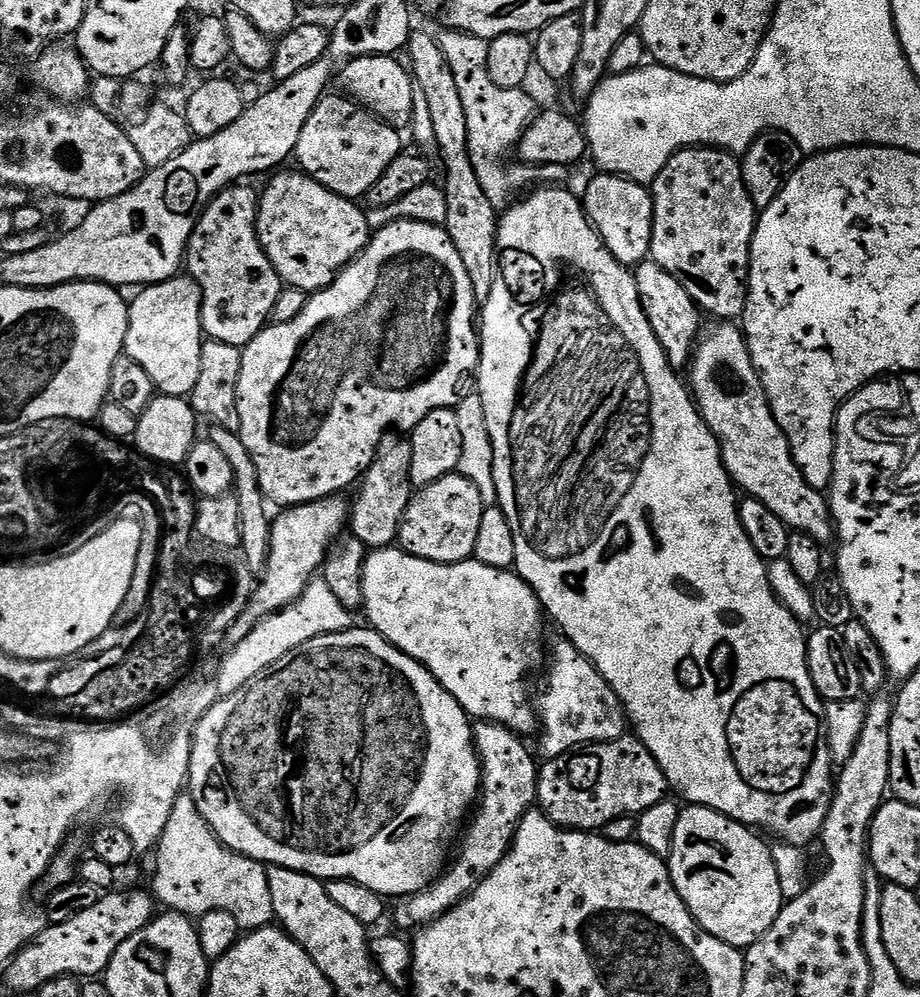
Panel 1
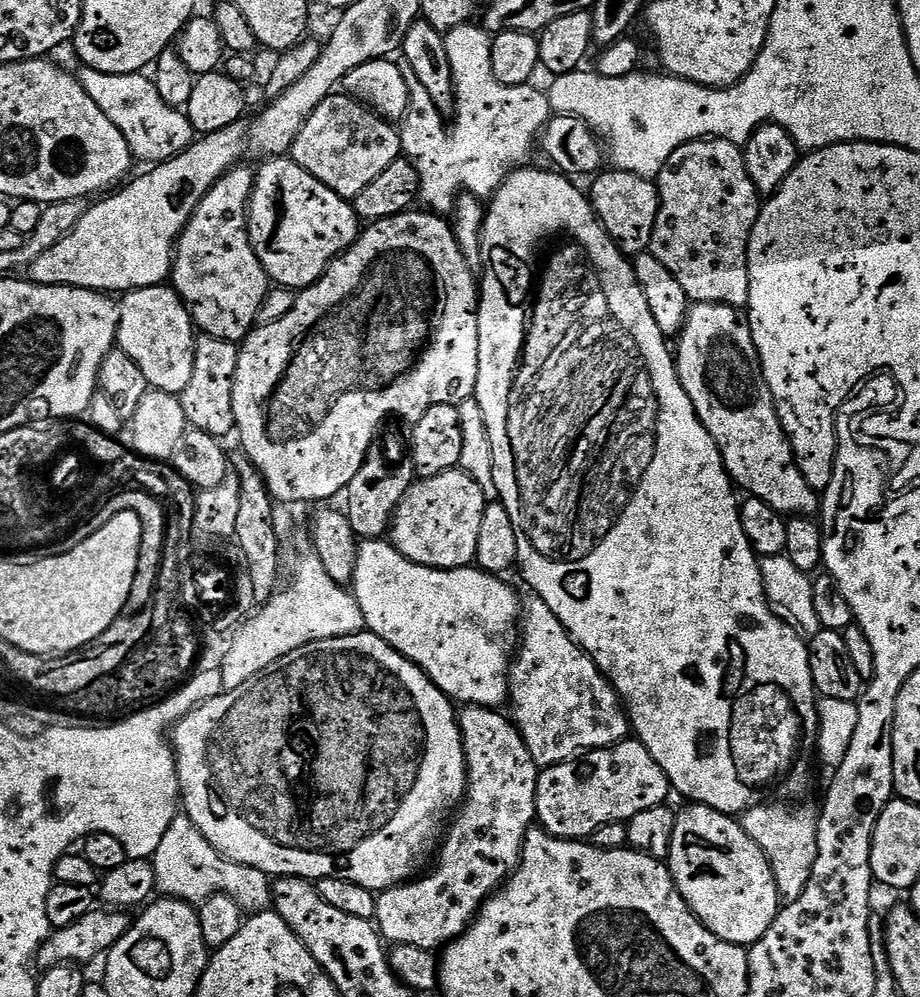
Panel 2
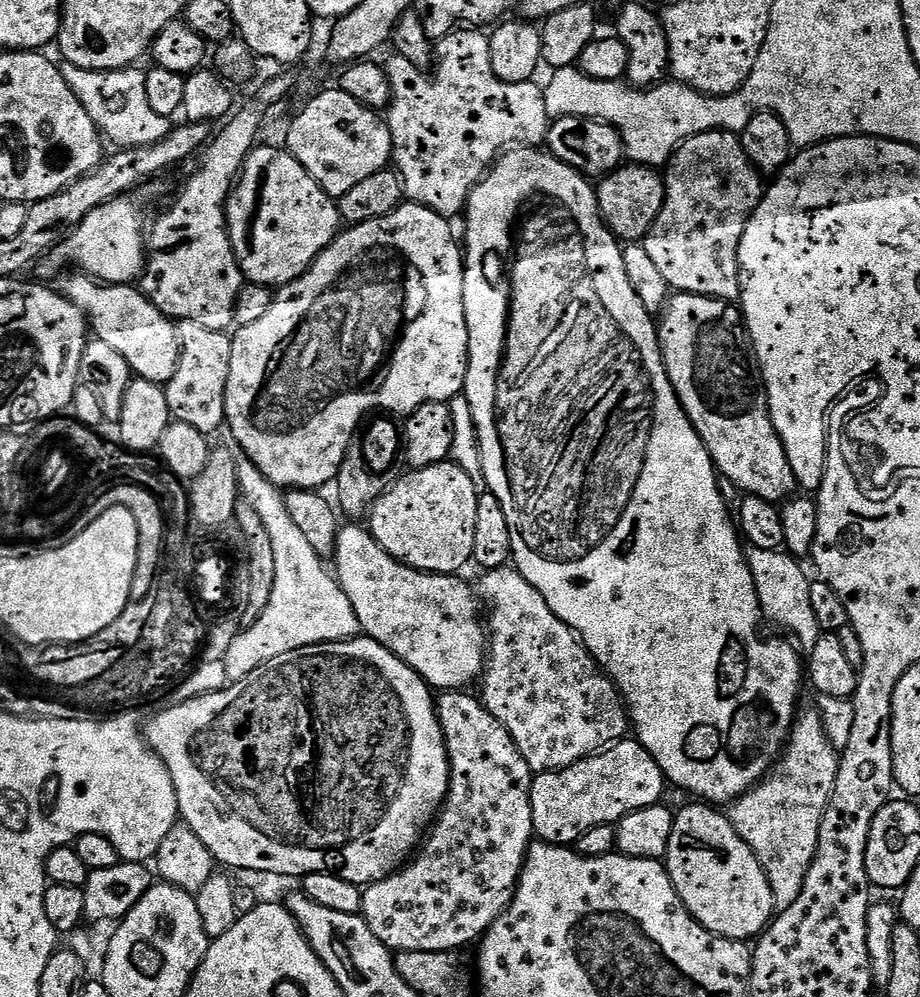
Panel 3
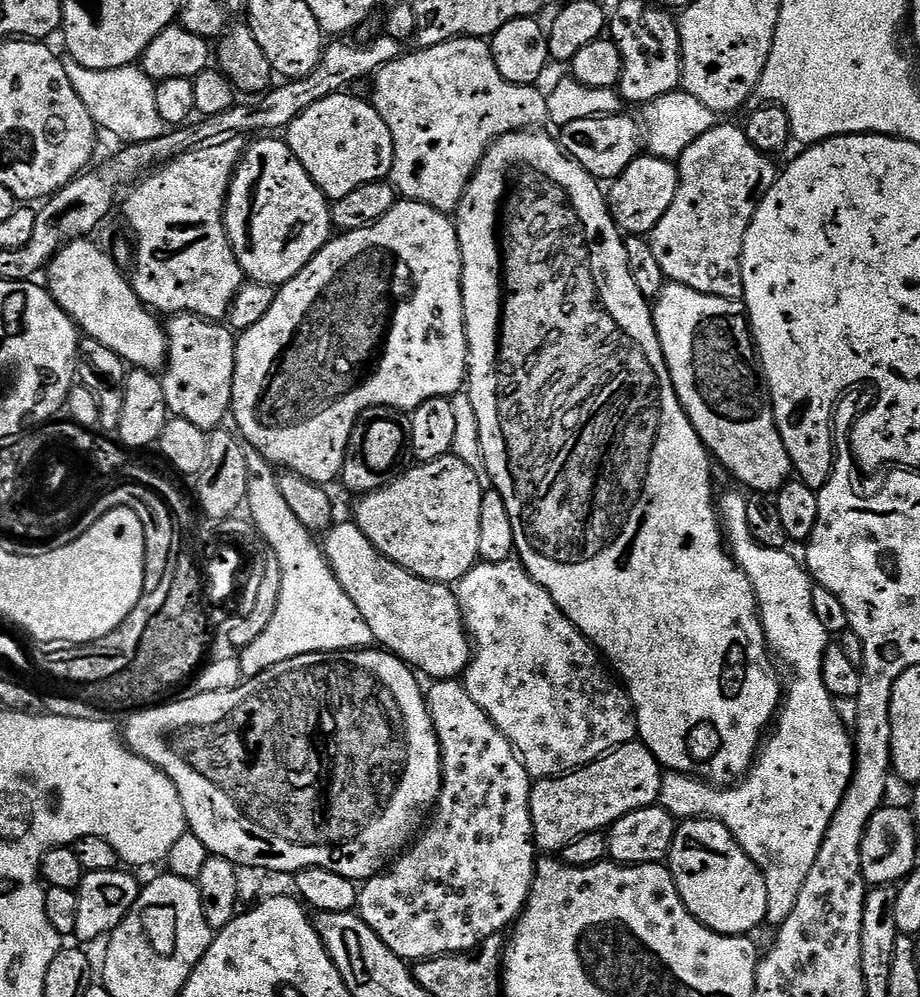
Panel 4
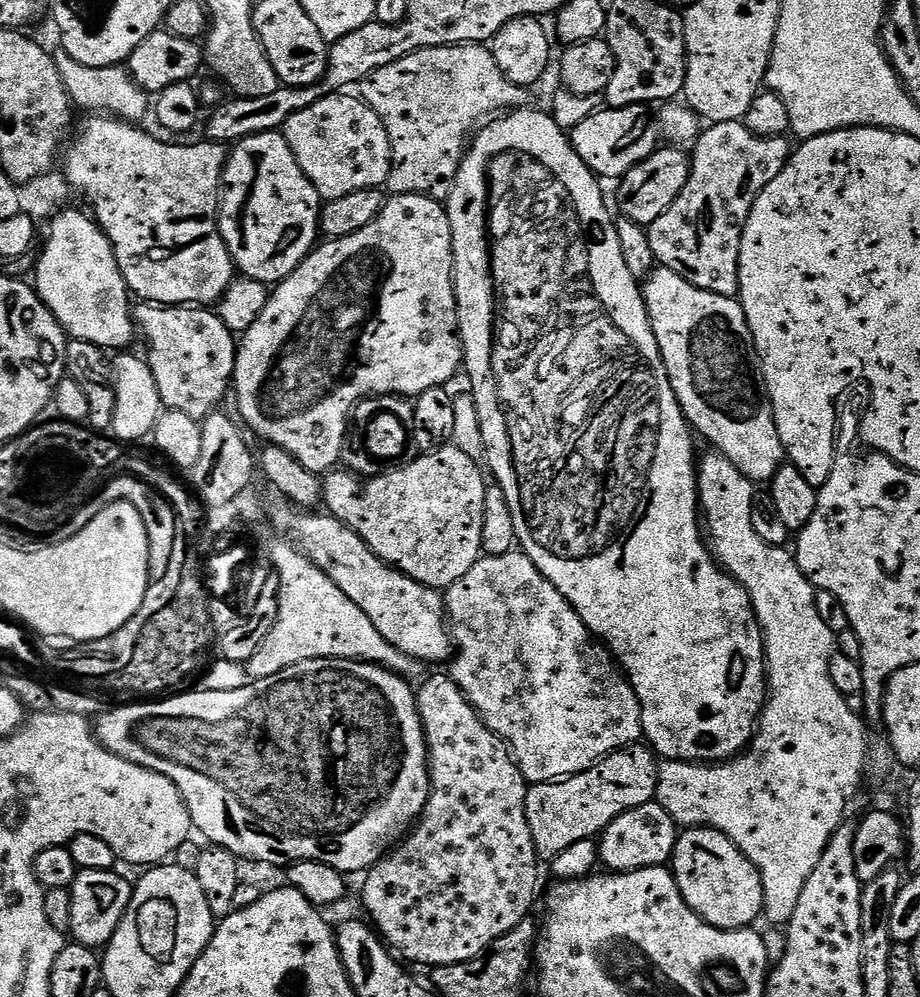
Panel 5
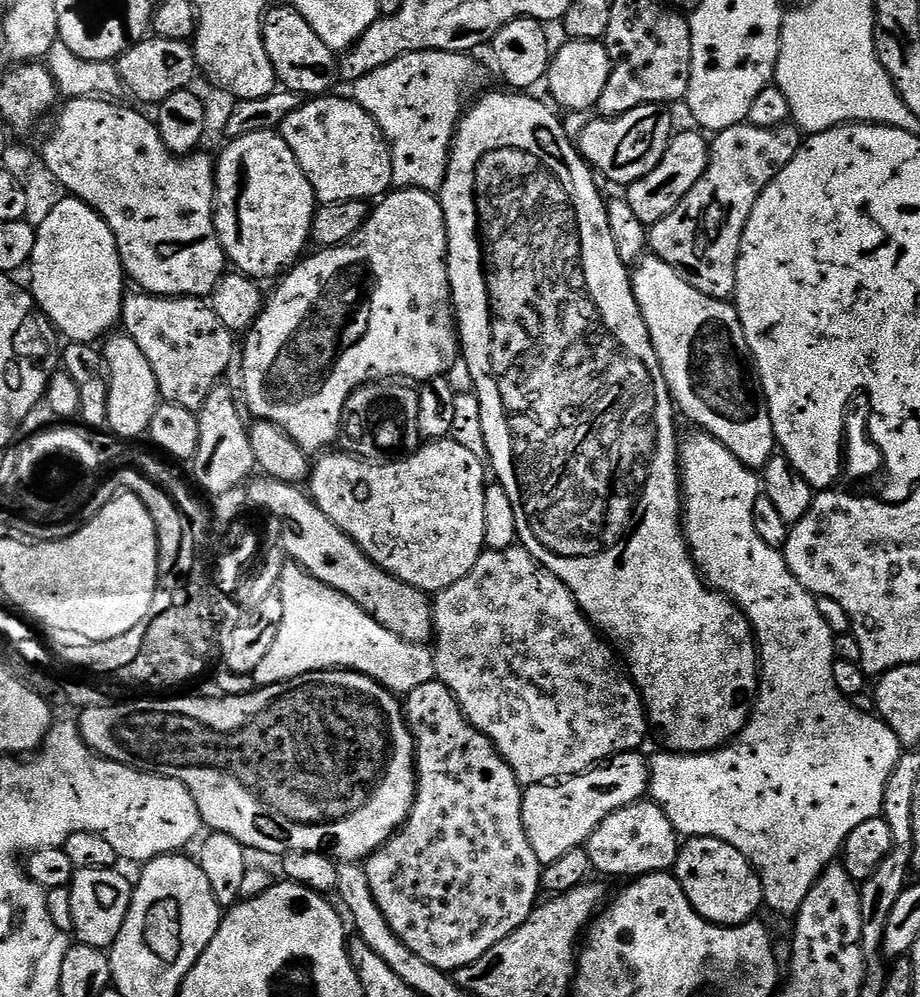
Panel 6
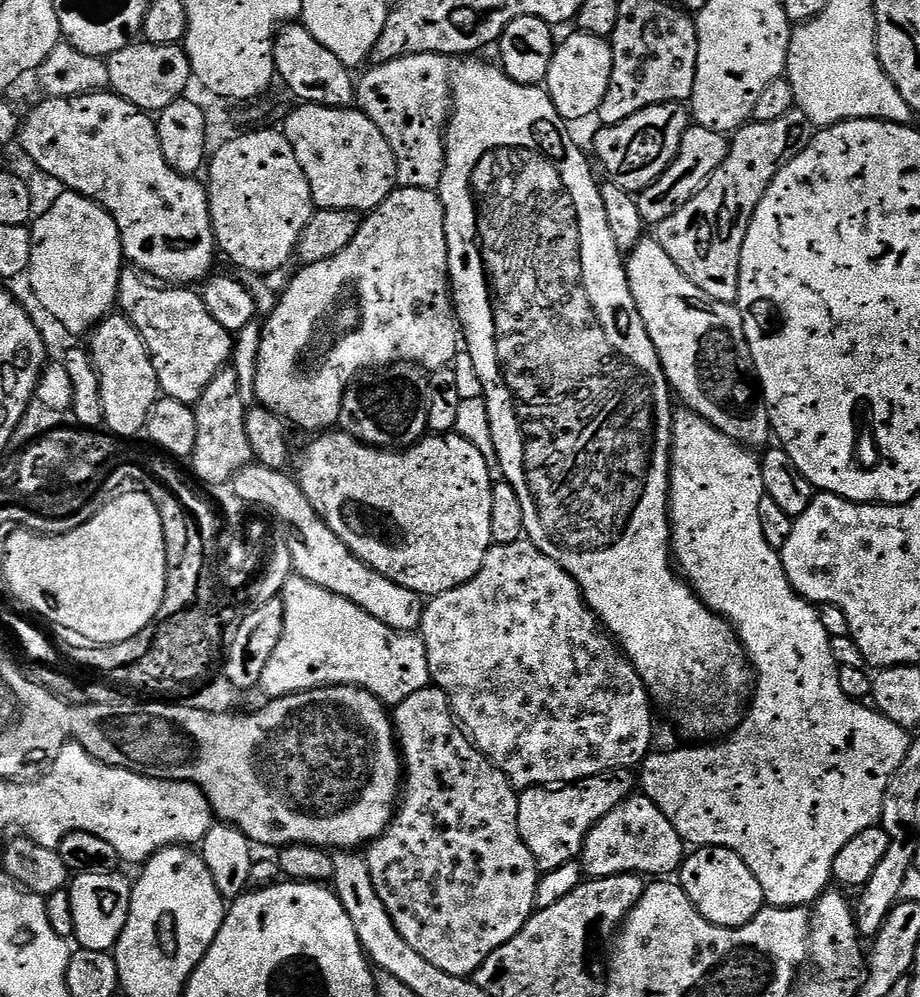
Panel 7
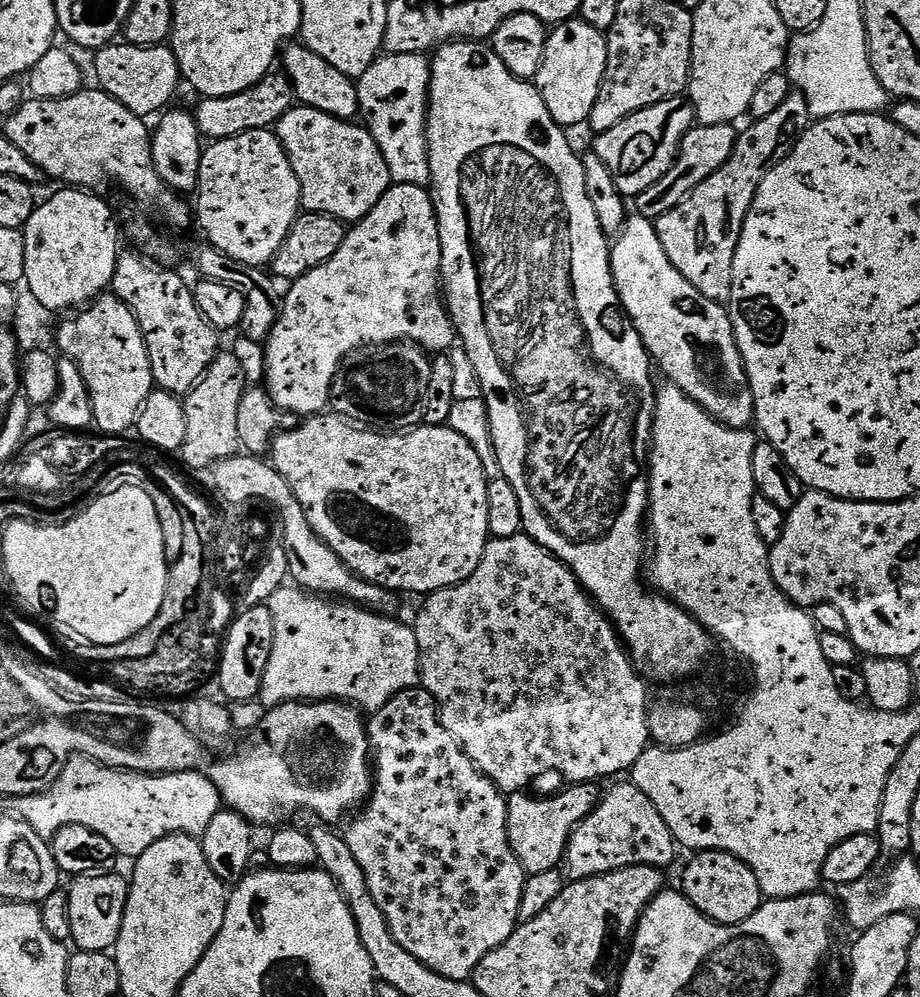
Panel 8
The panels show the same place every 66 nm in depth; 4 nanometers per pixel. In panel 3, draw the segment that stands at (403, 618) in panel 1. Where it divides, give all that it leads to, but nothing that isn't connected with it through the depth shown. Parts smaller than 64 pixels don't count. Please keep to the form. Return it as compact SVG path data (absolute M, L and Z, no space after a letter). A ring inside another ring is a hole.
M364 526L341 527L340 537L336 540L334 575L346 598L350 598L350 606L354 606L361 633L389 648L433 689L464 690L475 680L477 683L486 667L486 624L482 619L482 604L473 585L471 588L456 574L437 576L435 572L419 572L416 568L400 564L373 538L367 527L360 527Z

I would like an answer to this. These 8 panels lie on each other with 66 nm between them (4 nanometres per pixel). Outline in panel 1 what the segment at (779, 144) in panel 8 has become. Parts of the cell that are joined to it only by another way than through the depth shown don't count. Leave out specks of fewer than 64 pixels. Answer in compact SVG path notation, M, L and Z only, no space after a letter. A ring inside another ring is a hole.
M697 146L694 148L681 148L666 162L666 166L658 174L658 178L650 185L652 194L652 205L654 206L654 218L652 219L652 251L650 258L662 270L674 274L682 282L686 294L694 298L694 302L700 305L705 313L712 316L720 316L721 321L736 322L743 317L744 307L748 301L748 263L750 262L750 250L752 249L752 235L756 232L756 222L758 219L758 209L750 198L746 186L742 182L742 170L740 160L733 153L723 148L709 148L707 146Z

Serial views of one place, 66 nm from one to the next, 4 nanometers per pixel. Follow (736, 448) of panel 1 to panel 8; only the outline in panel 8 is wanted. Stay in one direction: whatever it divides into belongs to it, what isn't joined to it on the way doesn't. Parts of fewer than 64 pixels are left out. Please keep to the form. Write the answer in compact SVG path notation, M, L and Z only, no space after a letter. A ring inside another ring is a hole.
M639 214L633 217L633 220L631 217L625 223L611 245L612 277L620 294L620 302L648 347L648 354L652 357L655 367L659 371L661 368L671 383L680 387L690 399L698 402L716 420L721 420L731 428L751 429L757 419L756 399L736 341L729 309L721 301L706 298L694 285L686 282L686 278L682 278L670 258L666 258L666 250L662 250L662 242L658 238L653 221Z

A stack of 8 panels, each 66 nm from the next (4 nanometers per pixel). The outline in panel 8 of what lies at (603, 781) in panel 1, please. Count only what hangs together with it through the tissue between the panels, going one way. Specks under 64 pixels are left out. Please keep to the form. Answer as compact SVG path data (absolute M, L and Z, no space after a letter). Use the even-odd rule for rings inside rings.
M589 782L565 787L565 792L557 796L528 796L527 791L508 796L508 841L528 876L554 872L561 867L573 830L600 803L602 792L596 788L599 787Z

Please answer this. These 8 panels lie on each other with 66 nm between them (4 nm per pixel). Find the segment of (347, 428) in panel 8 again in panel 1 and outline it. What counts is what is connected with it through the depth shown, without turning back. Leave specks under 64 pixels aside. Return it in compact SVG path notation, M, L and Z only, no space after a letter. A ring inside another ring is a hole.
M453 474L438 478L438 482L419 489L413 495L402 518L399 547L412 556L439 564L457 564L463 560L471 560L485 507L482 494L478 494L478 486L474 486L474 482L470 482L465 476Z

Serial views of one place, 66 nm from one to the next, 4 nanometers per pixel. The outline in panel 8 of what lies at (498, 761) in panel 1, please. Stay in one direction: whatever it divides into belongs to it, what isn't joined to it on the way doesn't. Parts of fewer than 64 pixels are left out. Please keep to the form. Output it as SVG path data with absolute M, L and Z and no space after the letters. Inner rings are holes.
M423 686L402 690L397 696L390 698L386 706L371 713L367 725L370 752L374 757L374 787L370 799L355 817L357 820L349 826L348 832L343 833L344 840L354 853L354 858L358 858L358 866L362 866L362 874L366 874L366 886L370 886L370 894L374 894L374 902L385 915L390 934L402 949L446 978L467 981L476 971L478 962L482 962L482 958L486 958L490 950L502 946L502 942L506 942L506 938L510 938L510 934L514 934L514 930L521 923L520 907L526 873L508 841L508 796L501 792L490 777L480 772L480 767L465 754L454 734L450 734L450 730L442 726L436 699Z

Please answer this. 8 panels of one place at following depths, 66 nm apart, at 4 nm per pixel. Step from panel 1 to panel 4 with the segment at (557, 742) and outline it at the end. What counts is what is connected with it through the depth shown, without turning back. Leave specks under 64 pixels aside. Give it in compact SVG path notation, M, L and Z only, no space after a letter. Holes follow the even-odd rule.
M513 558L506 562L490 562L489 564L477 562L455 585L454 591L460 602L460 608L464 611L464 626L468 629L468 635L474 645L472 661L464 669L462 677L464 689L470 694L470 698L474 698L474 702L478 702L478 706L482 706L482 710L486 710L486 714L492 719L494 726L498 726L498 730L502 730L504 737L512 743L513 750L523 760L524 768L533 781L552 780L555 776L567 776L569 772L575 772L577 768L593 764L601 756L611 752L613 748L620 748L637 739L636 709L632 707L628 689L609 671L600 653L596 651L596 647L576 629L574 622L570 622L570 618L566 618L566 614L562 614L562 610L558 610L554 598L550 598L550 594L546 594L546 590L542 586L538 586L538 582L534 582L534 578L530 578L530 574L519 559Z

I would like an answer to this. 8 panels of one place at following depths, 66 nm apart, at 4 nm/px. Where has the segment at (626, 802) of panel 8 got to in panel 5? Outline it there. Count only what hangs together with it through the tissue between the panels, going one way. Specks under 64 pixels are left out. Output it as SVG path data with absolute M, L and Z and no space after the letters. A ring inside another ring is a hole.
M643 804L614 818L614 822L600 833L600 864L606 866L608 872L633 872L667 865L674 854L677 835L678 825L660 804Z

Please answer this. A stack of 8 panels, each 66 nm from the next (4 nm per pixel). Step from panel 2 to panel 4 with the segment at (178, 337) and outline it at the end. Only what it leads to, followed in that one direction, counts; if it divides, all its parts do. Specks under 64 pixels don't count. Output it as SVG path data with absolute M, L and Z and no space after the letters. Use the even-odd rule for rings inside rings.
M92 238L70 240L48 261L46 287L87 339L102 342L133 369L159 373L168 362L165 325L155 320L157 317L137 298L131 279L120 273L121 265L108 256Z

